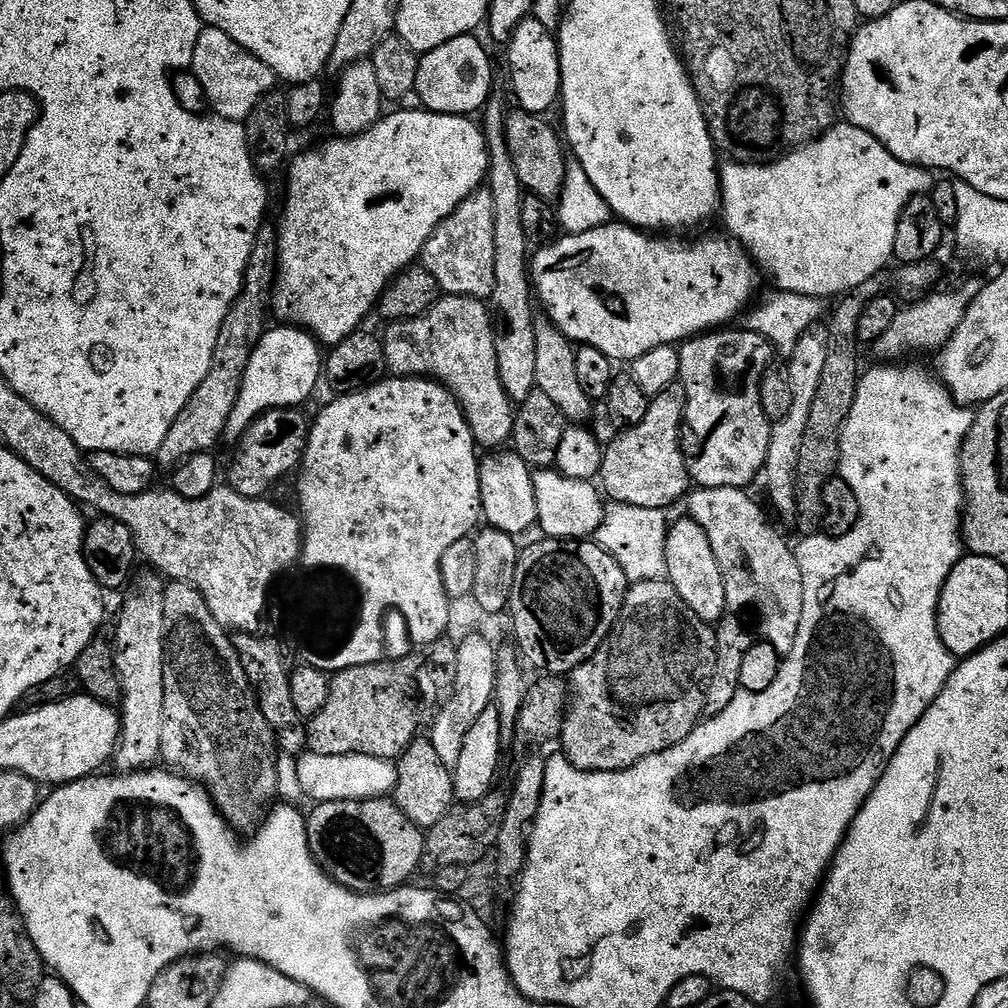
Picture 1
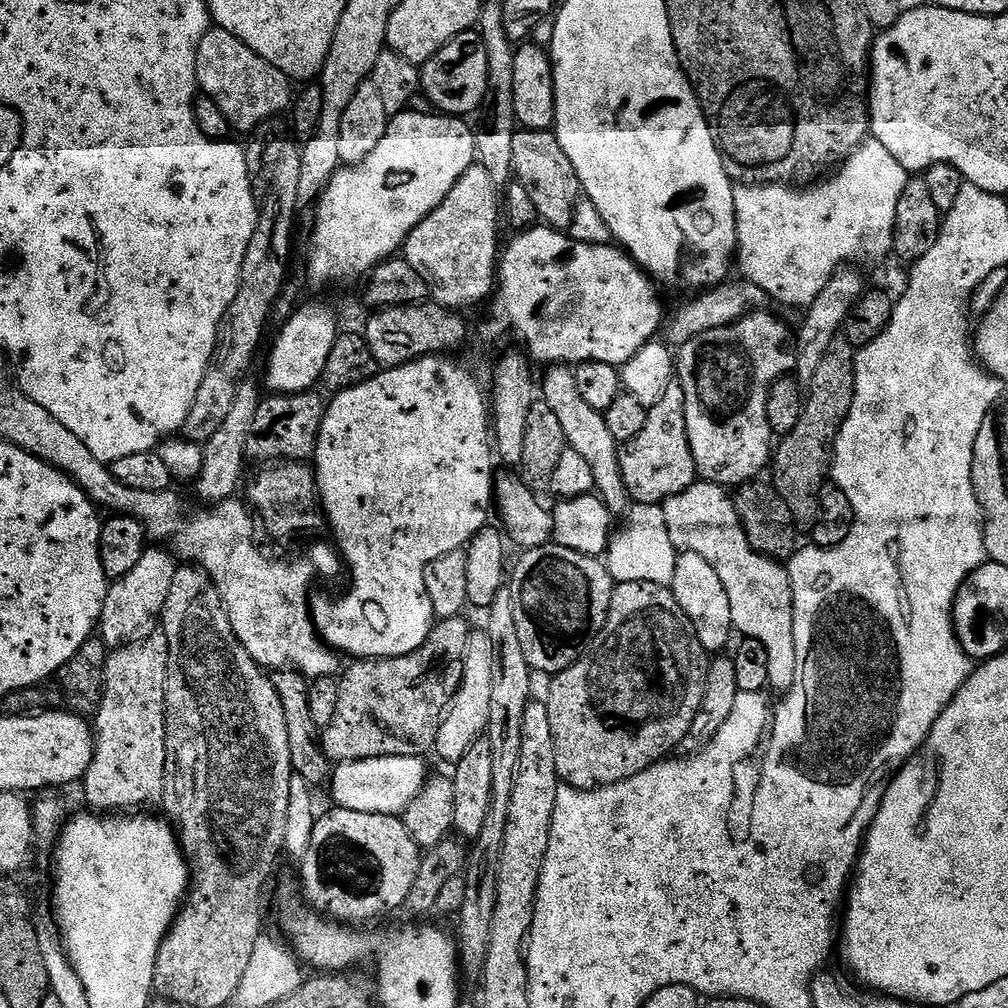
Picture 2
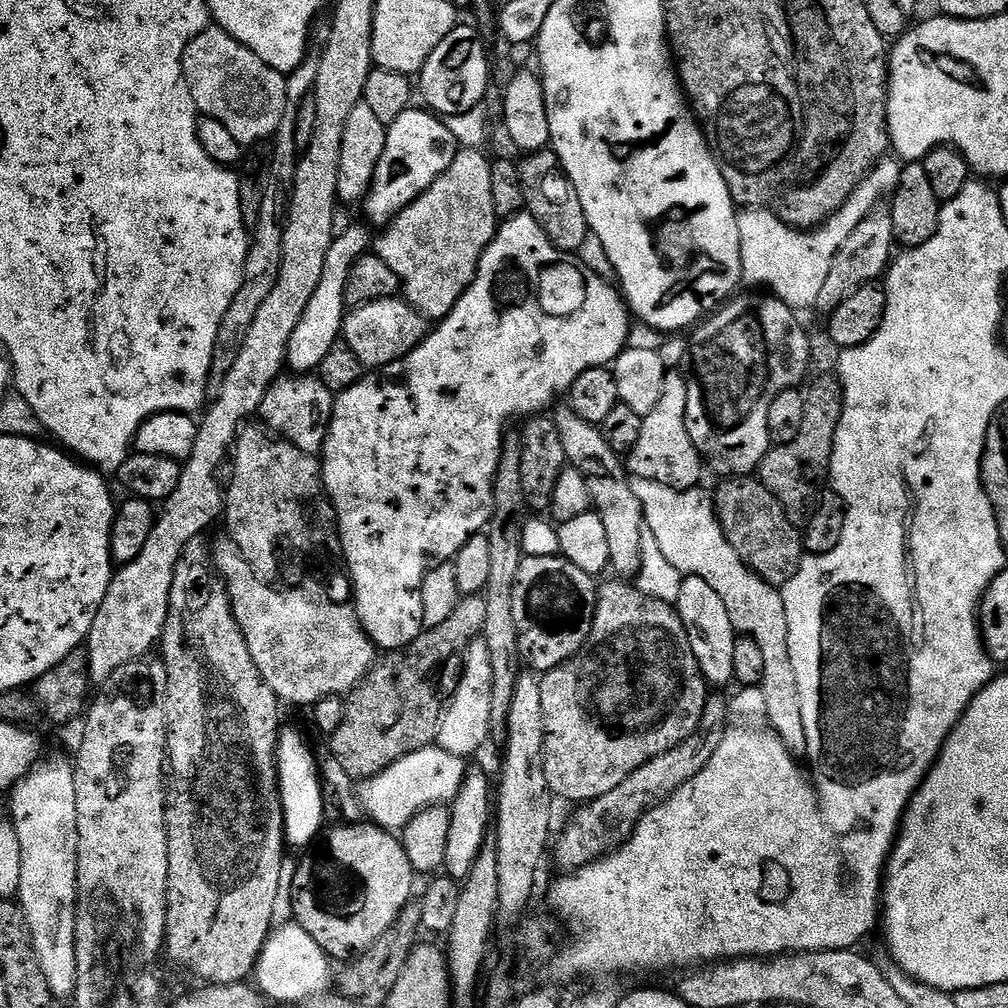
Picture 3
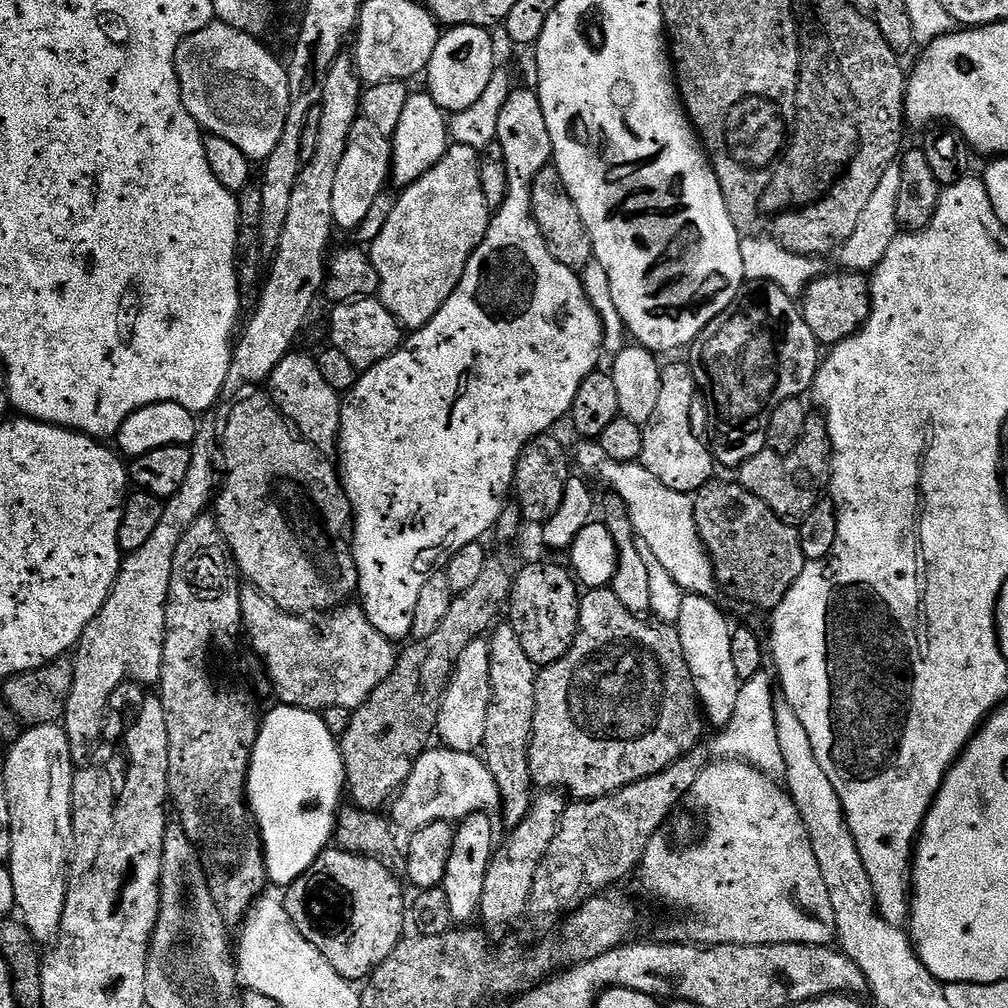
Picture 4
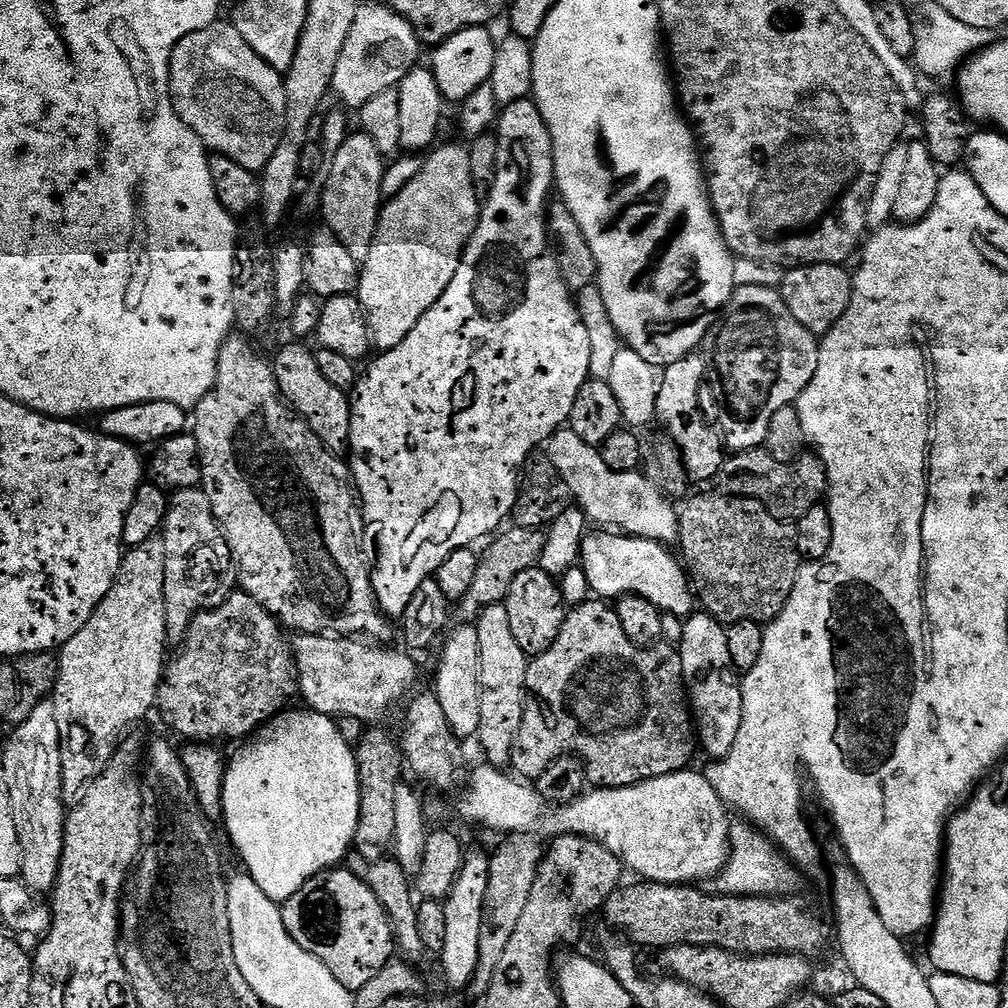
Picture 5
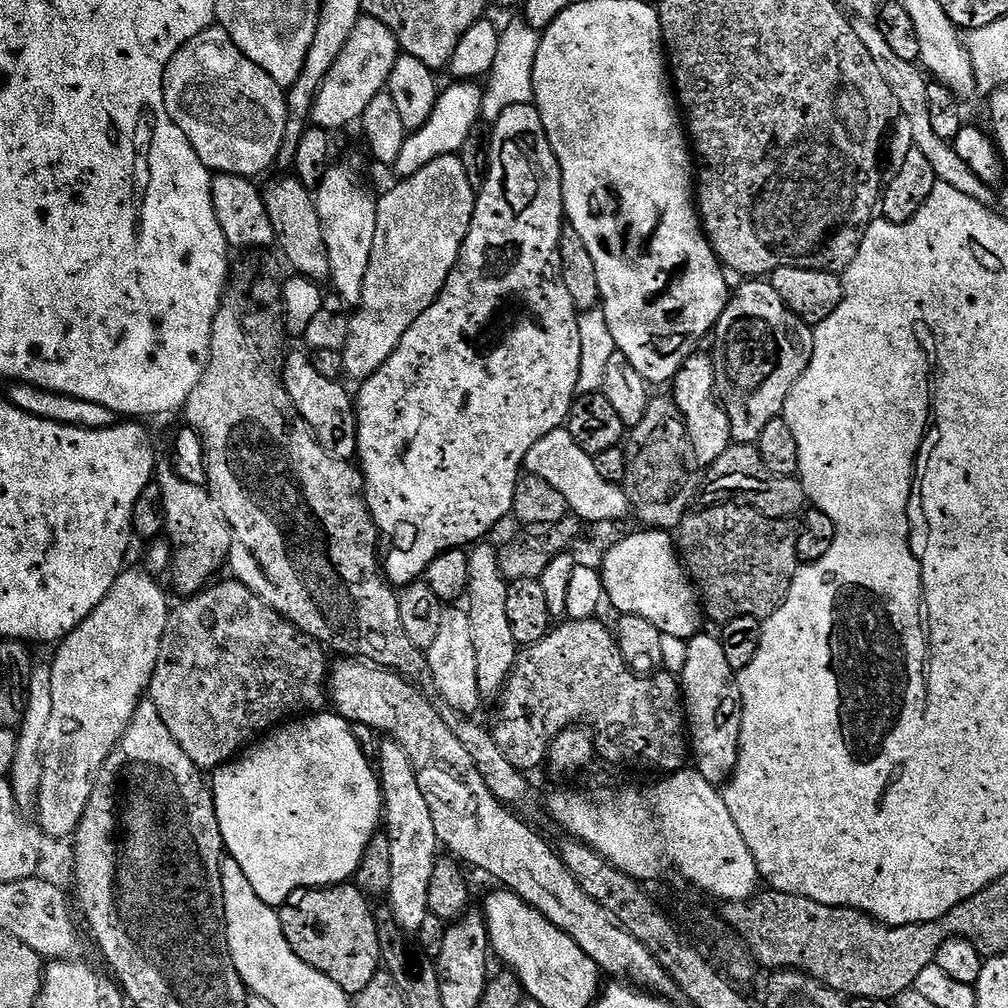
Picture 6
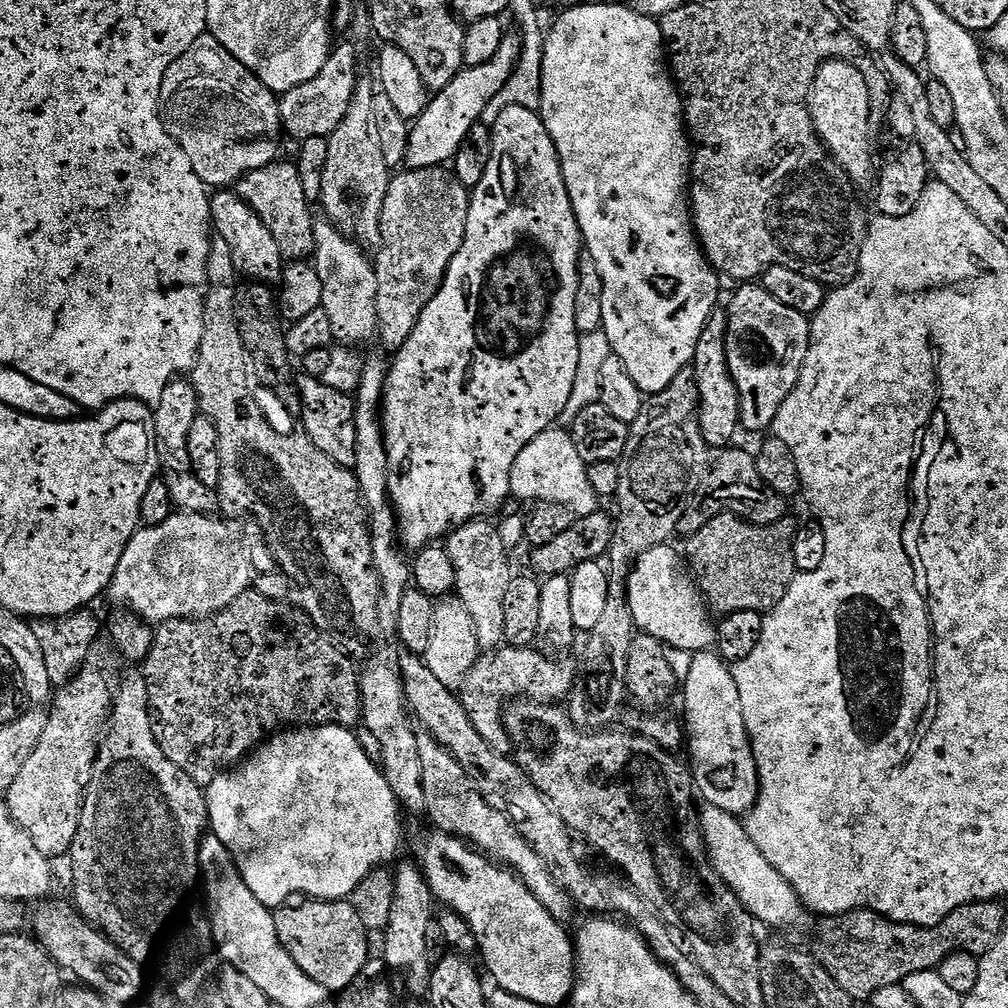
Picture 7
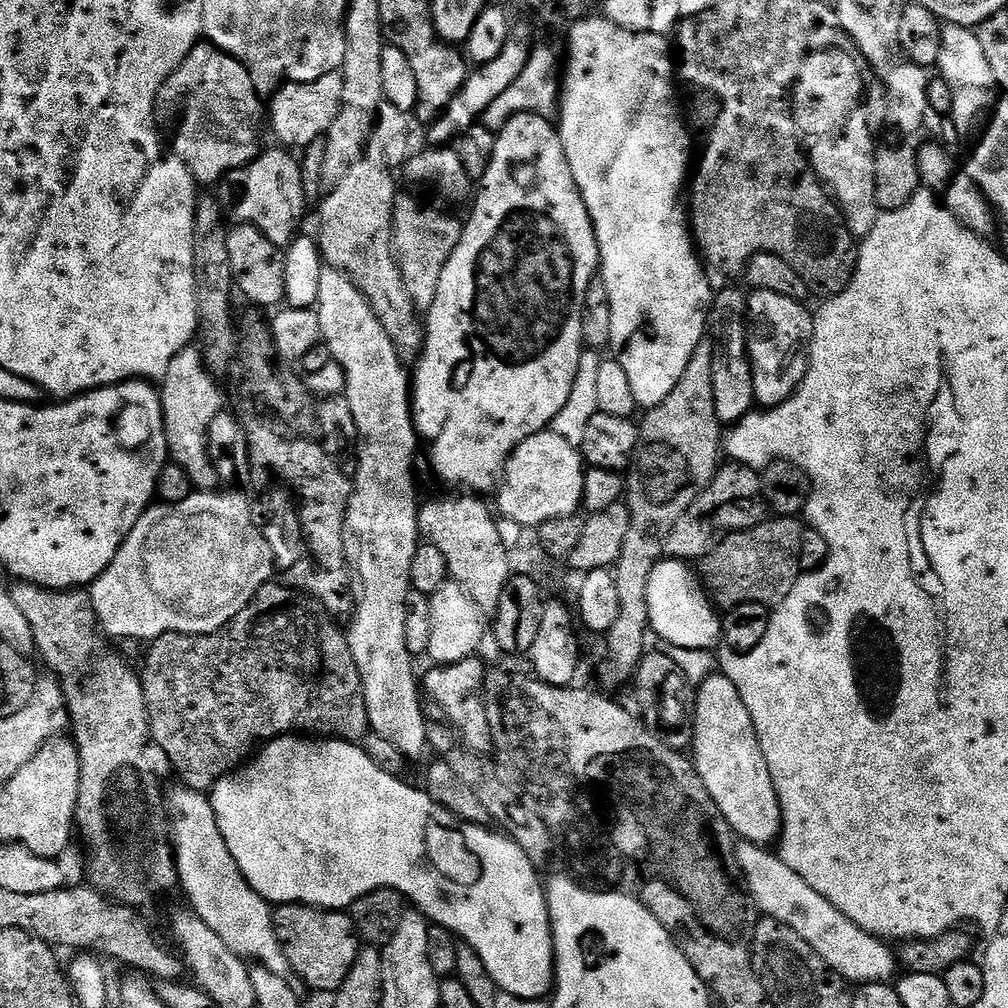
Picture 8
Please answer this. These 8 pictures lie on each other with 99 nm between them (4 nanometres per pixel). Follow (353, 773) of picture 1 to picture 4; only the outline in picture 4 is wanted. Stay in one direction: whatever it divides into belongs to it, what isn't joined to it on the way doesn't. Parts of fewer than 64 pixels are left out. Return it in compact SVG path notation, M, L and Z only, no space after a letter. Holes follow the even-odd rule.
M436 746L425 749L416 760L391 808L393 825L399 831L411 834L430 822L459 822L476 812L491 813L491 808L500 808L500 791L494 782L494 774L490 774L487 764L479 755L452 752L449 748Z

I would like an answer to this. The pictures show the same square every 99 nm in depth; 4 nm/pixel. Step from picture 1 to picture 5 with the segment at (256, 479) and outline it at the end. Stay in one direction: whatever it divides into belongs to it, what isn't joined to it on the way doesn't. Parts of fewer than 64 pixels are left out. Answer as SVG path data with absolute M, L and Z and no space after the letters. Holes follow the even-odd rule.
M293 342L284 344L276 352L276 357L271 357L270 363L274 370L274 378L280 387L285 402L292 411L297 412L314 434L318 434L320 441L325 444L331 452L344 454L348 452L350 442L350 418L352 417L352 406L349 393L338 390L318 370L315 351L307 343Z

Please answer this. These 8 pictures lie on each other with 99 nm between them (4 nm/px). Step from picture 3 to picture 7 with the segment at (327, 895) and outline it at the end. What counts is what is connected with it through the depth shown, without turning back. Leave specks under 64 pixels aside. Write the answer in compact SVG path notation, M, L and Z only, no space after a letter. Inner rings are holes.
M308 898L303 902L275 909L272 917L284 949L290 954L290 958L294 958L294 962L298 962L302 974L314 978L318 986L333 994L339 994L364 974L364 967L370 959L370 933L358 916L358 910L354 910L354 906L347 899Z

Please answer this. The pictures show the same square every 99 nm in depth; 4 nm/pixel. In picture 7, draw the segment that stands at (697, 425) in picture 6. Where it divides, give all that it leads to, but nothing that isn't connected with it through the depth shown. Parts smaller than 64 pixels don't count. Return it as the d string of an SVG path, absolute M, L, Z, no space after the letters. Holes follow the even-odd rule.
M727 311L713 312L700 335L694 361L694 375L700 395L700 425L706 442L713 450L727 449L735 441L732 439L735 438L736 431L741 431L742 428L738 386L734 386L734 378L728 369L728 358L724 353L724 336L727 332Z

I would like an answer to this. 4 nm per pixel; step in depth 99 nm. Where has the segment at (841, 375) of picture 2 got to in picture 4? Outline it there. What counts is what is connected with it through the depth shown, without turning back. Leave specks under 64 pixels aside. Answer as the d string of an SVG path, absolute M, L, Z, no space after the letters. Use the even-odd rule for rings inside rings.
M820 414L809 415L806 430L802 430L802 438L794 450L782 453L767 447L754 454L754 458L742 462L738 475L738 483L750 494L766 502L778 518L798 526L825 495L832 478L832 443L828 421Z

